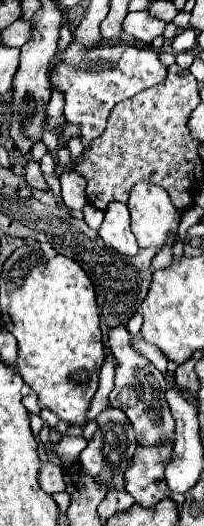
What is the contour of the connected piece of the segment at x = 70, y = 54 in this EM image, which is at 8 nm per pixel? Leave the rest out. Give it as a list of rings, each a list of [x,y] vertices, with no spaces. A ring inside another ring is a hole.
[[[71,40],[71,44],[61,52],[59,62],[53,62],[49,70],[51,90],[61,92],[63,88],[65,120],[69,124],[79,124],[83,134],[81,144],[85,150],[89,150],[89,144],[103,134],[107,116],[115,104],[165,82],[165,78],[167,68],[159,62],[157,52],[151,48],[135,48],[125,44],[85,48],[77,40]]]

